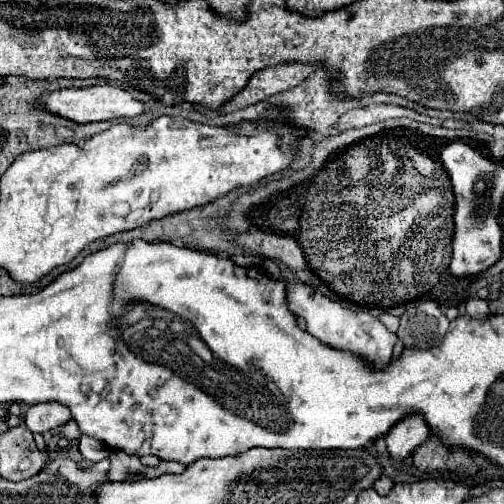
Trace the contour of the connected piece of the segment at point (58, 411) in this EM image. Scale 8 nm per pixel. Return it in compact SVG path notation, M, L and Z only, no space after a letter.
M46 402L46 404L30 406L24 422L34 434L42 434L42 432L48 432L52 428L66 424L70 418L72 418L72 414L64 404Z

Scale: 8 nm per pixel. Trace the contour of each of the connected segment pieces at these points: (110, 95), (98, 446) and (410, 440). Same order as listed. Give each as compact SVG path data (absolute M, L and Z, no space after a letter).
M90 86L90 88L68 88L68 90L58 90L52 94L46 94L40 98L40 104L50 110L56 112L62 118L68 120L76 120L76 122L100 122L100 120L112 120L112 118L122 118L122 116L136 116L144 110L142 102L134 100L130 96L130 92L116 88L116 86Z
M90 436L80 438L80 454L86 456L88 462L98 462L98 450L108 450L108 446Z
M408 414L390 428L390 434L386 434L388 452L392 458L406 458L428 436L430 436L430 426L426 424L424 416L422 414Z

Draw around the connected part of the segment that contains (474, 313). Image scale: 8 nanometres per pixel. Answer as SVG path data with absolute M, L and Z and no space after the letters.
M472 298L466 302L466 314L470 318L478 318L478 320L484 320L490 316L490 308L488 308L488 302L486 300L480 300L480 298Z

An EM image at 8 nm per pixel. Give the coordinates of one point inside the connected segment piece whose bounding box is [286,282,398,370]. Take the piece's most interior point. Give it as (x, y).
(351, 330)

